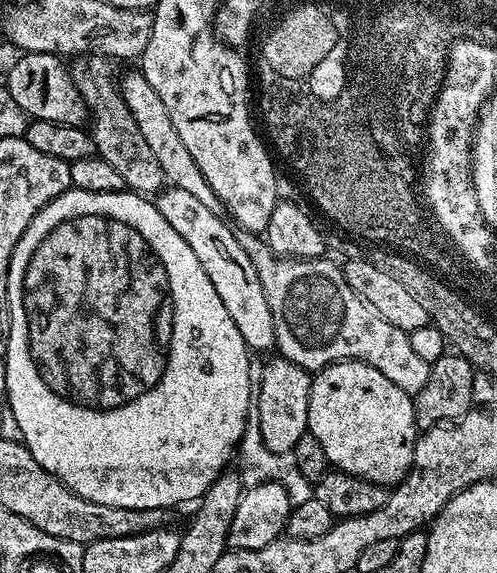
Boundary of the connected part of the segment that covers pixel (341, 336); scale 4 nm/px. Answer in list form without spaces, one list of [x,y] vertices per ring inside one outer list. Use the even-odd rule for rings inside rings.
[[[243,232],[240,240],[244,251],[248,251],[248,259],[252,259],[252,267],[256,267],[256,275],[260,275],[260,283],[272,311],[276,349],[283,358],[309,371],[323,369],[338,361],[363,361],[365,365],[376,367],[380,375],[392,379],[400,391],[411,395],[428,383],[431,366],[417,357],[416,351],[412,351],[409,333],[400,327],[392,327],[388,319],[381,317],[368,302],[356,295],[356,291],[352,291],[352,287],[348,287],[348,279],[344,279],[339,262],[329,261],[326,255],[313,261],[302,261],[299,257],[276,257],[265,240],[253,233]]]

